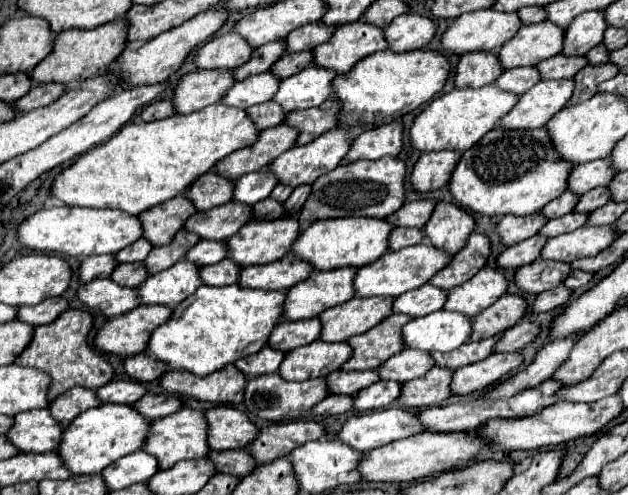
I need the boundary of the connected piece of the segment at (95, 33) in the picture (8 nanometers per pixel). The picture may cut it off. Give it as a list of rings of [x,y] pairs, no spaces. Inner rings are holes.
[[[118,18],[114,22],[108,22],[108,24],[92,28],[92,30],[64,30],[62,34],[56,36],[54,52],[50,56],[46,56],[46,60],[42,60],[30,72],[30,78],[40,84],[46,84],[46,82],[68,84],[74,80],[90,78],[98,70],[102,72],[118,60],[118,56],[124,52],[126,42],[128,42],[126,32],[128,32],[128,20],[124,20],[124,18]]]

